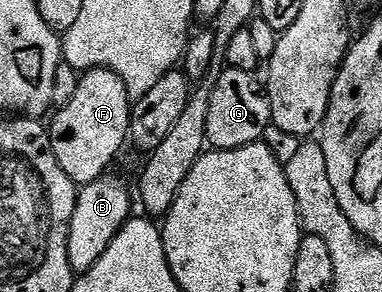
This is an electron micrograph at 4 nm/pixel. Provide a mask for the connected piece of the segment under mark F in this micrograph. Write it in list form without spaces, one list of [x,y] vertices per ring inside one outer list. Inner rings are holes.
[[[87,70],[79,77],[78,87],[76,88],[76,96],[72,96],[72,100],[68,100],[68,104],[61,107],[57,111],[58,115],[54,118],[54,123],[49,123],[48,129],[50,132],[50,143],[52,144],[52,152],[56,152],[56,160],[60,160],[60,168],[64,168],[64,172],[68,172],[68,176],[76,184],[85,184],[87,182],[94,182],[98,178],[103,177],[107,173],[106,170],[114,162],[114,157],[122,150],[122,145],[127,145],[130,137],[130,111],[132,109],[132,99],[128,88],[124,84],[124,80],[120,76],[116,76],[116,72],[111,70]]]

